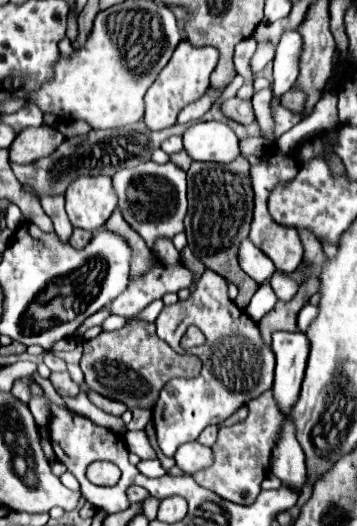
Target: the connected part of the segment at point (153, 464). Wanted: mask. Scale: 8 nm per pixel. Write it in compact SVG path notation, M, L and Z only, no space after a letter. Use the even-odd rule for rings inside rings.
M158 459L152 460L140 460L138 462L138 470L148 476L148 478L158 478L158 476L164 476L166 470L160 466L160 461Z

